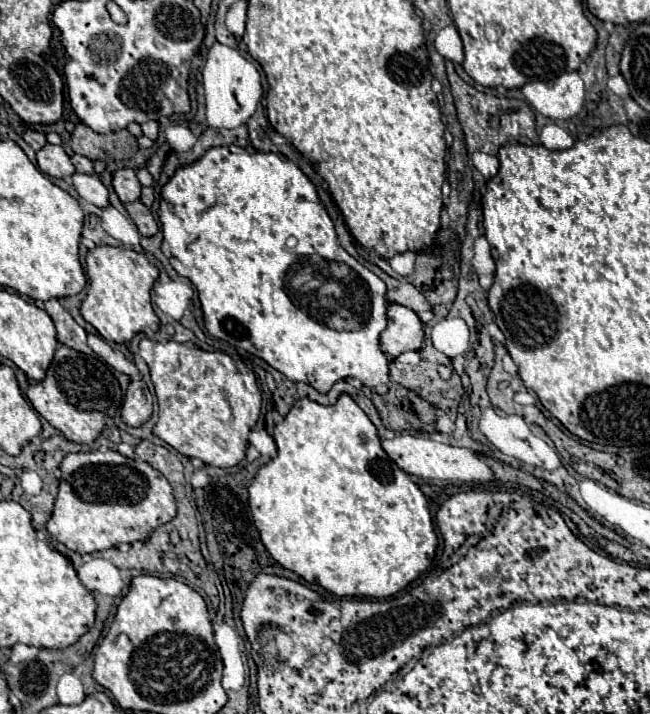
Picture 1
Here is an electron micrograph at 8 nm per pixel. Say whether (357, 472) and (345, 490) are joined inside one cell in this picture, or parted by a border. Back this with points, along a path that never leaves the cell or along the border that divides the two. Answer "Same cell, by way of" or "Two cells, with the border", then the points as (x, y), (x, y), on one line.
Same cell, by way of (351, 482)

